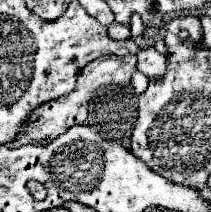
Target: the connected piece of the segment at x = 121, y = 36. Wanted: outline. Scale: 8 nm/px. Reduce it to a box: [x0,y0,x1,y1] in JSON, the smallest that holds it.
[108,22,131,40]

